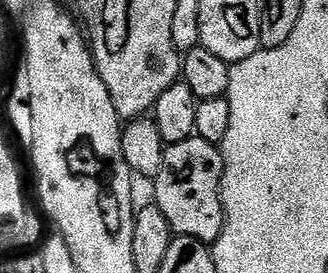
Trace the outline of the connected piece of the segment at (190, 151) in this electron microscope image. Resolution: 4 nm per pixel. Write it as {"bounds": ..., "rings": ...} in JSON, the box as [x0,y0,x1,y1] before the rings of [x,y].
{"bounds":[155,137,225,245],"rings":[[[196,137],[166,146],[163,165],[155,180],[155,206],[167,217],[174,236],[182,235],[212,245],[225,224],[225,210],[221,204],[223,157],[216,143]]]}

